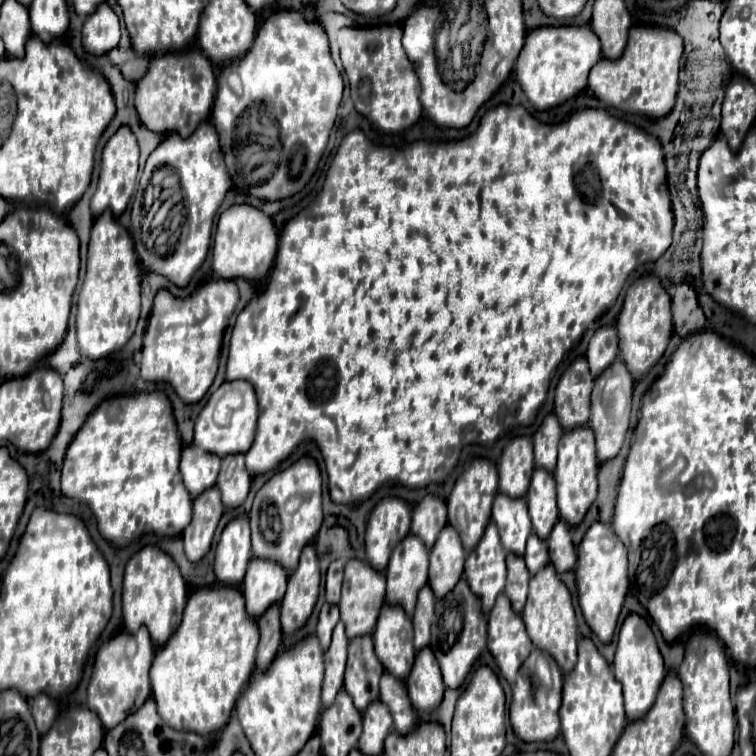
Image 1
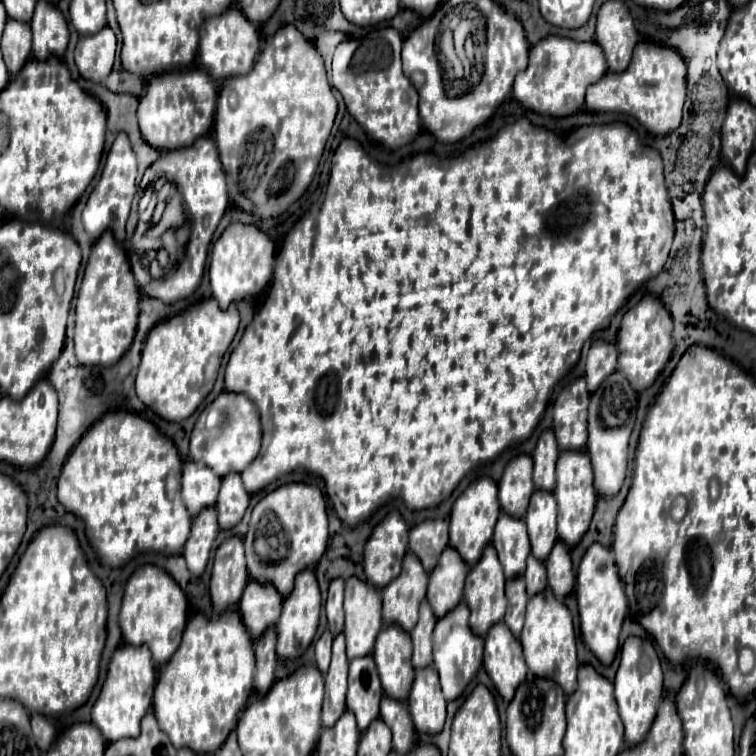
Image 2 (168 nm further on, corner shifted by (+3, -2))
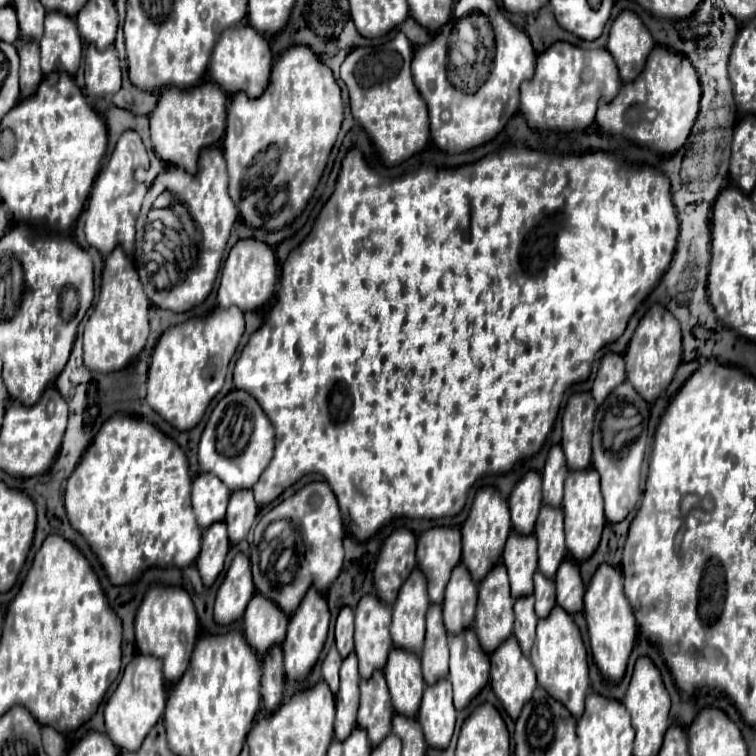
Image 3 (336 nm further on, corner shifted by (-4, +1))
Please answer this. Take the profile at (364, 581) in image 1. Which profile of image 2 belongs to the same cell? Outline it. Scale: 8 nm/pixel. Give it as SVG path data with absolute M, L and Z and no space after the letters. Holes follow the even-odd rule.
M351 577L345 581L345 637L347 657L357 659L373 653L375 639L383 629L381 591Z

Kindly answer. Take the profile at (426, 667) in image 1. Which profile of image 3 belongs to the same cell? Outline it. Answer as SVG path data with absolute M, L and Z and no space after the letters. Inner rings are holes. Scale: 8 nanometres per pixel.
M446 678L426 686L418 710L418 722L424 730L424 738L428 746L434 748L448 746L454 732L456 708L452 704L452 686Z

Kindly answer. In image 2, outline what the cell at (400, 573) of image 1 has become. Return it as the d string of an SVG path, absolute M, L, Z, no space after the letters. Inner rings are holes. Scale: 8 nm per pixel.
M405 555L401 575L383 589L383 623L399 625L409 633L417 623L419 603L427 593L429 575L421 567L421 561L413 555Z

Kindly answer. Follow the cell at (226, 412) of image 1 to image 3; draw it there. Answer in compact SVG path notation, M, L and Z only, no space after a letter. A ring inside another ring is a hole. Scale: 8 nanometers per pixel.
M244 390L228 392L212 410L198 444L200 470L218 476L232 492L252 488L274 452L274 428L254 396Z

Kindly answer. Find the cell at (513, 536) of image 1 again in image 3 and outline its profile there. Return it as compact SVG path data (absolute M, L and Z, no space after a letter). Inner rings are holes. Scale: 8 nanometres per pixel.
M512 530L512 536L508 536L508 544L504 546L502 562L508 570L512 596L532 594L532 574L538 568L536 536L516 536Z

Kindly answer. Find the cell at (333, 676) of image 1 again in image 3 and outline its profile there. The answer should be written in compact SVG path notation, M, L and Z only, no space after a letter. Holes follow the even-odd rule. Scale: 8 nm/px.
M350 652L340 668L340 688L336 694L336 720L334 720L336 740L344 740L356 726L358 682L360 682L358 658L356 652Z

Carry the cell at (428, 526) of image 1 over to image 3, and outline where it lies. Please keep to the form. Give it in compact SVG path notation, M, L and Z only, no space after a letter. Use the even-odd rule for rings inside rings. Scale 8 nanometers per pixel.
M434 526L418 536L418 568L428 578L430 600L440 604L452 568L462 558L460 530Z

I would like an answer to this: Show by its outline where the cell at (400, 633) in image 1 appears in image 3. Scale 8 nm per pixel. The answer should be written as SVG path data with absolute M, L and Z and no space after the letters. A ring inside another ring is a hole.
M392 648L388 664L384 666L384 676L394 710L404 716L416 716L424 692L420 656L404 648Z

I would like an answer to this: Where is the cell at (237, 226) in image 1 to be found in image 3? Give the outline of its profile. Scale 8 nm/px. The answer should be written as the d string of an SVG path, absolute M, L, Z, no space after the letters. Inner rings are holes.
M242 238L238 240L230 252L228 258L222 266L222 276L220 276L220 288L218 288L218 304L220 308L230 308L238 306L240 310L256 310L274 292L276 284L276 254L274 248L268 246L262 240L256 238Z

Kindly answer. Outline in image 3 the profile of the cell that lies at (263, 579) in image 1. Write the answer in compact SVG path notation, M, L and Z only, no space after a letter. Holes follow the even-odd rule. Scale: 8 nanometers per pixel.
M256 592L248 602L248 612L244 612L244 636L256 652L264 654L272 644L282 644L288 620L272 600Z

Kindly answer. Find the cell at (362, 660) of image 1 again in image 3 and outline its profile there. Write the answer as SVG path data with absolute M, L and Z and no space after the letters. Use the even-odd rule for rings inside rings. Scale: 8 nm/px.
M376 670L368 680L360 682L360 708L358 708L358 726L366 730L372 746L380 744L382 738L390 732L392 712L394 710L384 674L382 670Z

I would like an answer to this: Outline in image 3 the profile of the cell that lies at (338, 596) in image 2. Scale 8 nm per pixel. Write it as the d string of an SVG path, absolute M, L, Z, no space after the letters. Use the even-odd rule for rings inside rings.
M344 606L336 620L336 646L342 658L346 658L354 648L352 634L354 634L354 612L350 606Z

